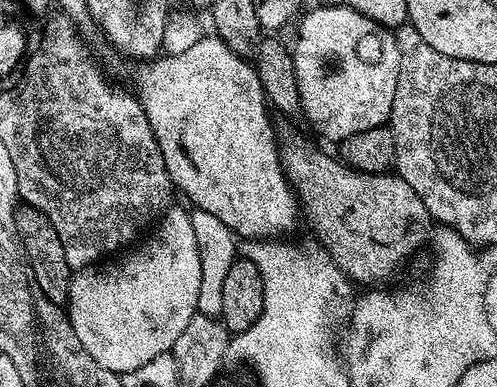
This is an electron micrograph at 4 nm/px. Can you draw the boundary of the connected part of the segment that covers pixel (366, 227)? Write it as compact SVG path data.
M280 127L278 131L278 142L280 144L280 164L284 170L284 175L288 179L288 186L292 188L293 195L299 210L308 218L308 223L312 226L312 231L316 234L316 239L321 243L319 246L323 248L329 259L336 264L336 270L341 271L343 275L348 276L353 284L368 283L364 285L380 285L383 279L388 279L420 246L427 244L430 239L430 232L434 227L434 220L429 215L426 205L422 205L422 197L418 197L418 193L414 193L414 189L410 189L410 185L406 185L406 181L395 173L385 173L382 175L365 175L358 171L353 171L351 167L345 165L339 158L327 155L324 151L316 151L316 147L304 135L299 135L292 127Z

